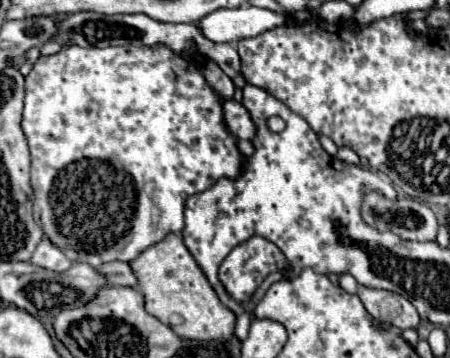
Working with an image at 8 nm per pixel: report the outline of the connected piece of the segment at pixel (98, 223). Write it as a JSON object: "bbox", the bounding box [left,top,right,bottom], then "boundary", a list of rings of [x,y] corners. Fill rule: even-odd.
{"bbox":[21,45,245,267],"boundary":[[[125,45],[125,47],[63,47],[57,55],[39,57],[33,65],[31,73],[25,77],[25,109],[23,109],[23,121],[21,121],[23,133],[29,143],[31,151],[31,187],[33,187],[33,213],[37,223],[41,223],[41,229],[45,237],[59,247],[71,261],[87,263],[93,267],[99,267],[109,261],[133,261],[137,259],[145,249],[153,247],[155,243],[163,241],[169,233],[181,233],[185,227],[185,201],[197,193],[195,179],[197,175],[209,175],[211,183],[215,183],[221,177],[235,179],[243,173],[245,163],[243,155],[237,147],[237,137],[229,131],[229,127],[223,121],[223,103],[217,91],[209,87],[205,81],[201,67],[167,49],[165,45]]]}

